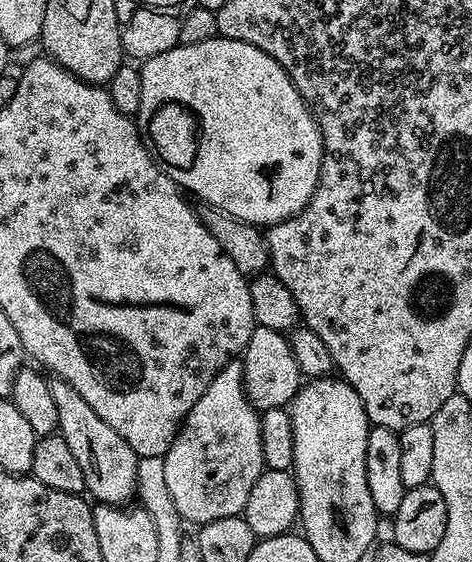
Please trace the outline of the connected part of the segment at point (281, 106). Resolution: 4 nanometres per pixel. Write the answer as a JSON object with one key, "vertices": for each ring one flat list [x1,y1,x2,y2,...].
{"vertices":[[224,37,204,40,200,44,179,44,168,52,160,52,156,56,145,59,140,69,140,108,136,115,138,134,142,143,150,150,150,155,157,162,158,167,176,183,183,191,195,194,200,201,206,202,207,207,223,210,228,216,236,220,244,220,248,224,259,228,275,226,277,222,288,220,299,214,310,202,310,198,318,187,318,177,322,171,324,147,322,133,316,124,314,115,311,114,306,101,292,84,288,72,268,56,268,52,260,52,260,48,252,48,252,44,244,44,240,40,228,40]]}

